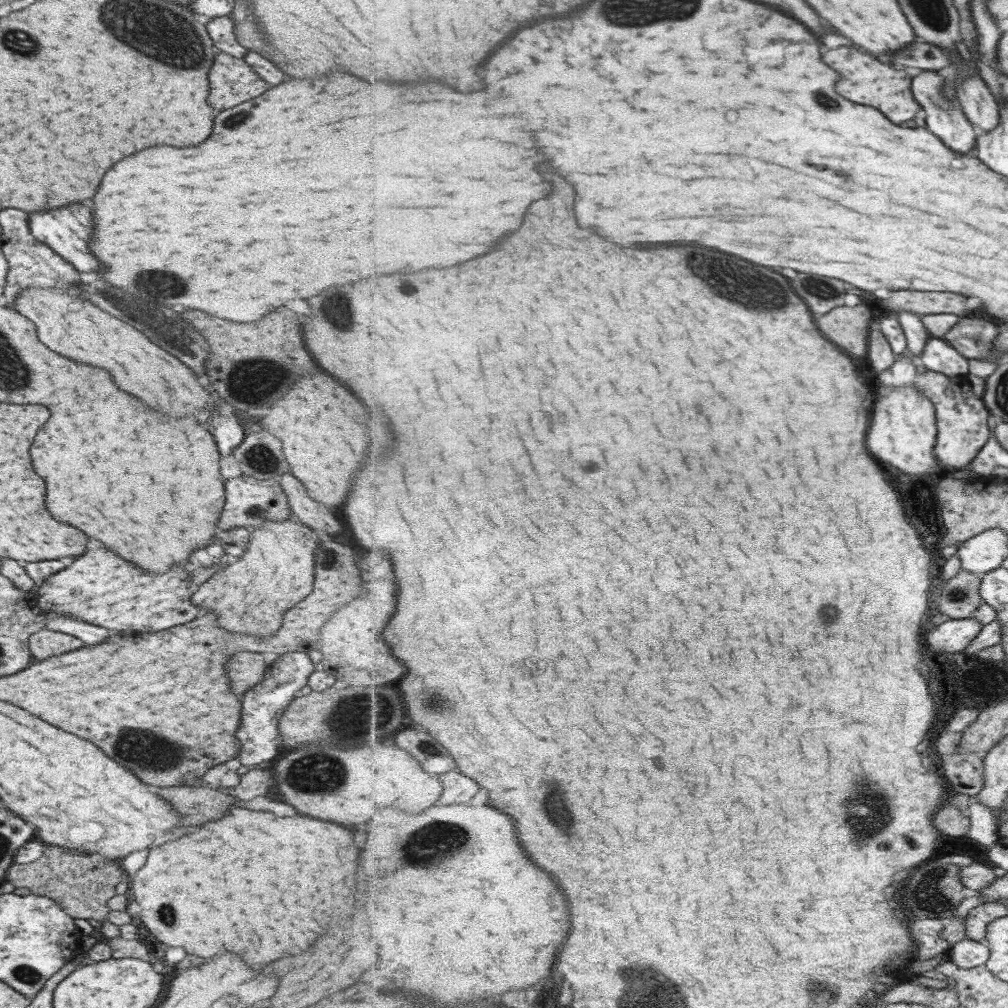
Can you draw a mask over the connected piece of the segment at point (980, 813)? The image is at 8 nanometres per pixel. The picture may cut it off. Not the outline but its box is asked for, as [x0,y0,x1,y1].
[970,795,1000,846]

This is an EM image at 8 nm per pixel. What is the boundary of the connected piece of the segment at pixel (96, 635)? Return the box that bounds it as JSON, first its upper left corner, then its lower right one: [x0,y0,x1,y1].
[45,614,109,646]

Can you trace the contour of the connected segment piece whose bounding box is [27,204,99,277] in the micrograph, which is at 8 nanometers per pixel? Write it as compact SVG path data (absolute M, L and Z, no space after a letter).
M73 204L73 206L63 206L57 210L43 210L29 214L27 219L29 232L39 241L45 243L55 254L58 254L65 262L71 264L72 268L78 270L84 277L89 275L89 270L97 270L95 258L89 254L87 244L89 244L89 234L93 230L91 224L91 214L87 206Z

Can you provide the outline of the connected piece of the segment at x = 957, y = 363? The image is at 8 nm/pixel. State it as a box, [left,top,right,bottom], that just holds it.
[918,337,970,377]

